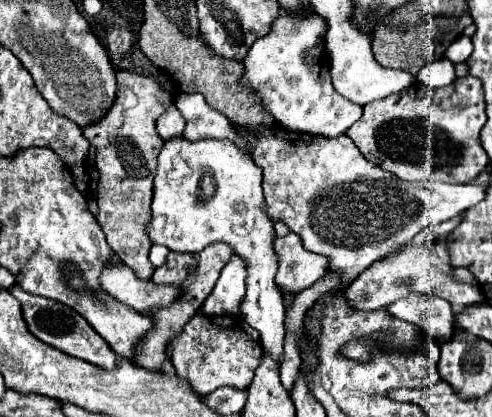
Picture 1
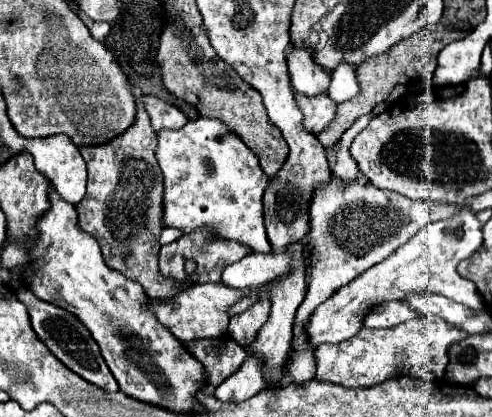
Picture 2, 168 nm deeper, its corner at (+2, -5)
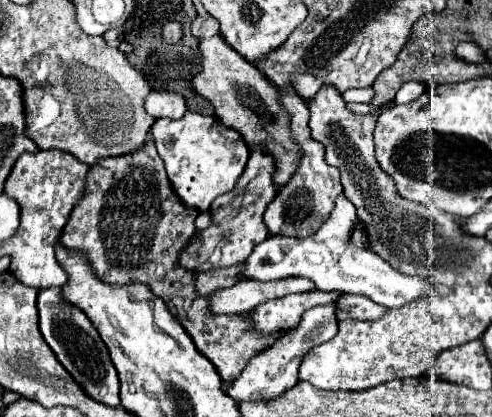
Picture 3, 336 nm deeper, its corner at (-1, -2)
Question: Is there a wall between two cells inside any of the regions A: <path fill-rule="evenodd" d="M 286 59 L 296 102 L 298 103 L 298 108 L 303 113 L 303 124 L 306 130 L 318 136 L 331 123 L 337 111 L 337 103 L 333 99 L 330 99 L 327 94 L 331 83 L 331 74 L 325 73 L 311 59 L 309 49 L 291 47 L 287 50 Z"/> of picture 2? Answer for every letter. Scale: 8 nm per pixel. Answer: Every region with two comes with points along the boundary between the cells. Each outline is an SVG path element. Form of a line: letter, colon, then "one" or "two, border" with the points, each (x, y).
A: two, border (295, 92), (300, 92), (307, 96), (326, 93)

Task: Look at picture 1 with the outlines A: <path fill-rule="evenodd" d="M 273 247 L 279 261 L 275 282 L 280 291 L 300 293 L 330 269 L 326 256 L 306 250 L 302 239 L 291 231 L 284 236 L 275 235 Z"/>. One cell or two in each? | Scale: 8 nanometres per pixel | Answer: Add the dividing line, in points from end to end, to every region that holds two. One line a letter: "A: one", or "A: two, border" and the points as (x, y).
A: one

